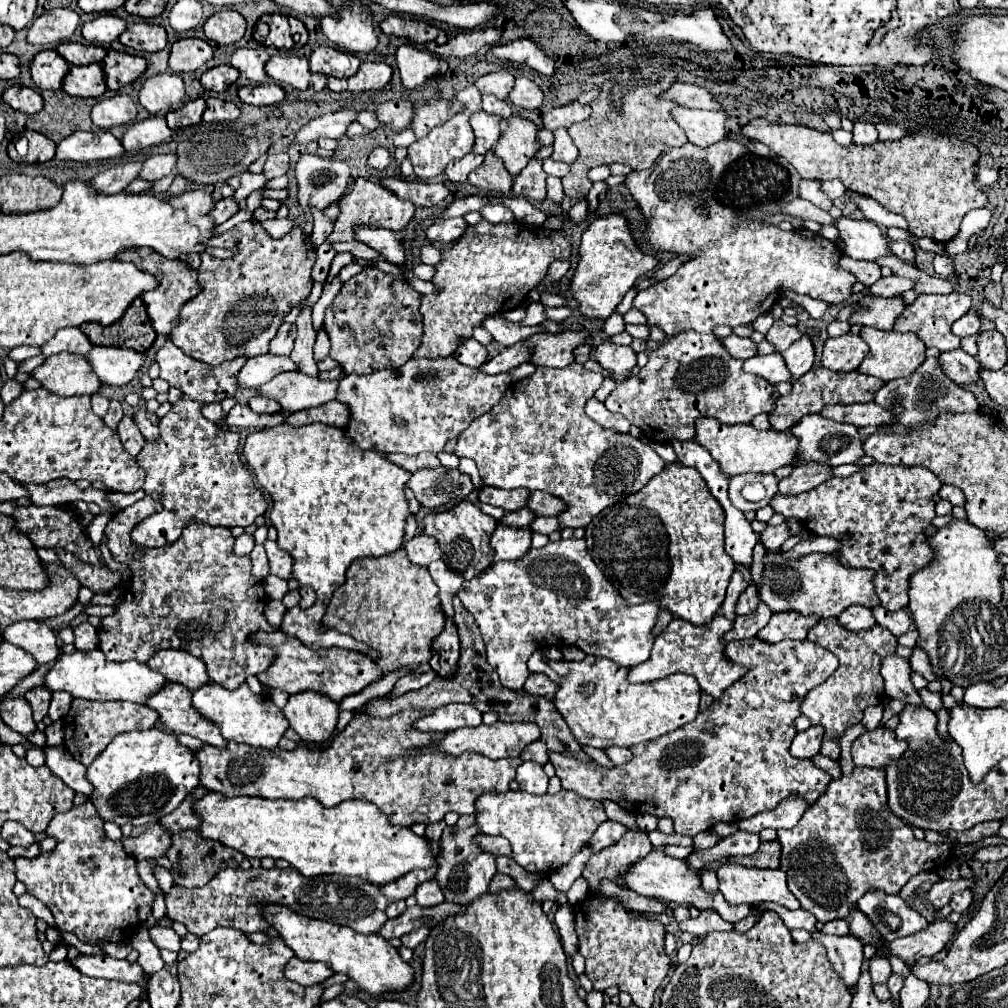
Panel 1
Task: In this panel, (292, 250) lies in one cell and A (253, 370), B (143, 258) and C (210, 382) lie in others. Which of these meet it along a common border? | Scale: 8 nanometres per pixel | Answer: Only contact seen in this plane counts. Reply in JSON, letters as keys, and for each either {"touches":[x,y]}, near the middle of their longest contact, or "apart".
{"A":{"touches":[257,355]},"B":{"touches":[186,302]},"C":{"touches":[199,359]}}

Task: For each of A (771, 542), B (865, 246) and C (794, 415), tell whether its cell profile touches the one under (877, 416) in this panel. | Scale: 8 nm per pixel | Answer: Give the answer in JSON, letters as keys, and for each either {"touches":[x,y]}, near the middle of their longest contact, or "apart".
{"A":"apart","B":"apart","C":{"touches":[846,404]}}

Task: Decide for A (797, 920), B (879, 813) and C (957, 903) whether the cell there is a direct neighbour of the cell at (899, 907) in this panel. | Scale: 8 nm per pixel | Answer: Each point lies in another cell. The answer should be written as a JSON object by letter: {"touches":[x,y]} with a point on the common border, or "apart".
{"A":"apart","B":{"touches":[878,889]},"C":"apart"}

